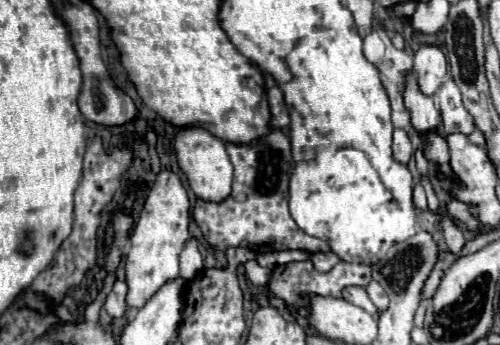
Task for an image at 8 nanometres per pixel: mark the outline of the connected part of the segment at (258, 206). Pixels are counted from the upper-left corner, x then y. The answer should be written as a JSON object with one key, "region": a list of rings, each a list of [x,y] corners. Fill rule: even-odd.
{"region":[[[272,129],[272,133],[266,137],[260,137],[248,145],[226,143],[226,151],[234,165],[232,195],[222,203],[198,199],[194,205],[194,219],[212,249],[226,251],[228,247],[248,247],[254,253],[300,249],[312,255],[330,251],[328,243],[298,229],[288,213],[288,179],[292,169],[292,153],[290,139],[280,129]]]}

